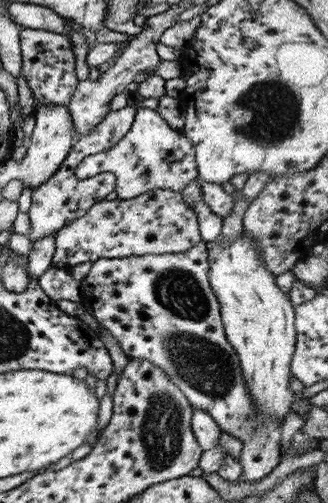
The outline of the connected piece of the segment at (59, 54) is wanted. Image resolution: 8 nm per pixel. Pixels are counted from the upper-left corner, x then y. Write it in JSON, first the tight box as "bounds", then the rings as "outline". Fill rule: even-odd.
{"bounds":[19,29,77,116],"outline":[[[22,29],[19,33],[20,74],[32,92],[32,116],[38,106],[67,106],[77,85],[74,53],[70,39],[47,31]]]}

